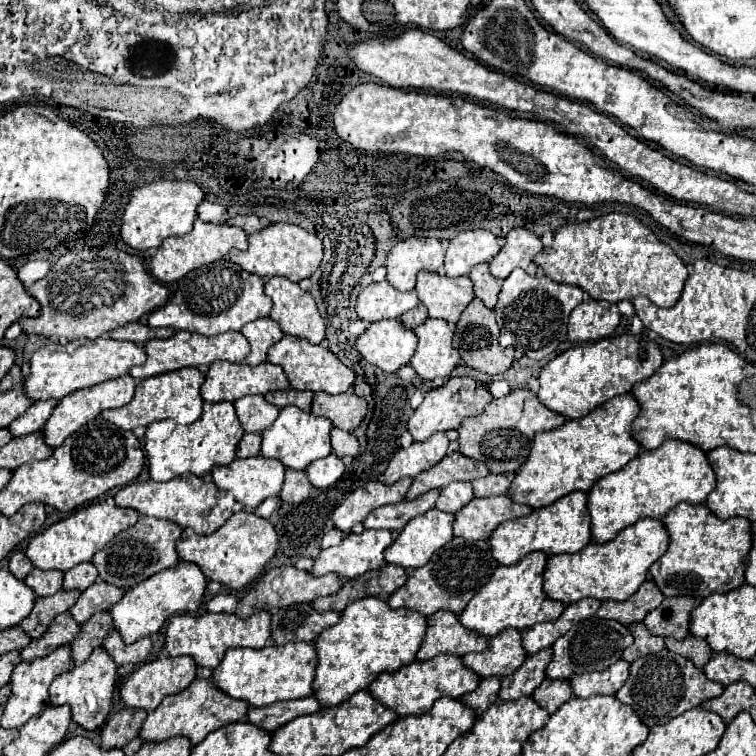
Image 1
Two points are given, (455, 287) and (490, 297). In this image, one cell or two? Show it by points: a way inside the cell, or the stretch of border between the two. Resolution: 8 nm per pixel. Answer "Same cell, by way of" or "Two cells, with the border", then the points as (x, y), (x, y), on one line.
Two cells, with the border (470, 275), (470, 278), (473, 280), (474, 283), (474, 294), (476, 298)

